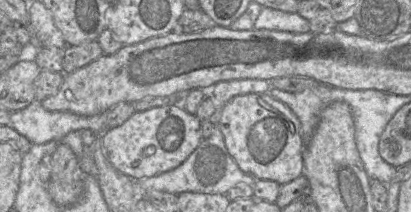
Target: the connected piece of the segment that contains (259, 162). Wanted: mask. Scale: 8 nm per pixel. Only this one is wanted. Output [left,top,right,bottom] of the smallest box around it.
[219,93,304,186]

